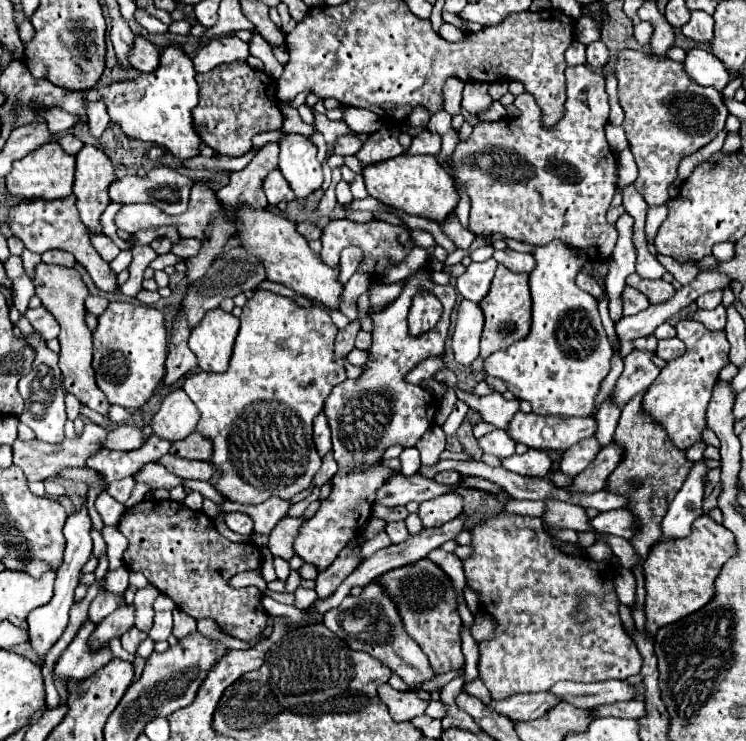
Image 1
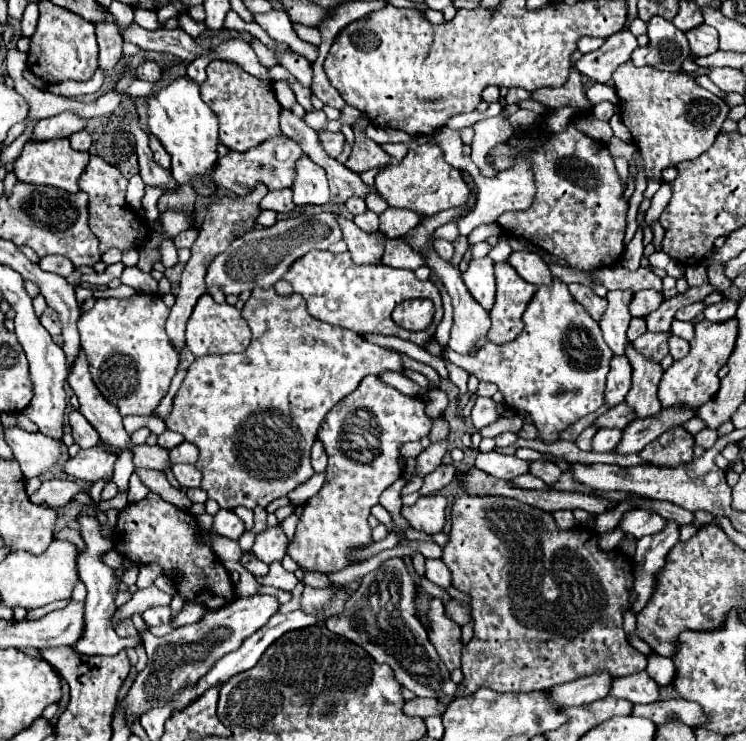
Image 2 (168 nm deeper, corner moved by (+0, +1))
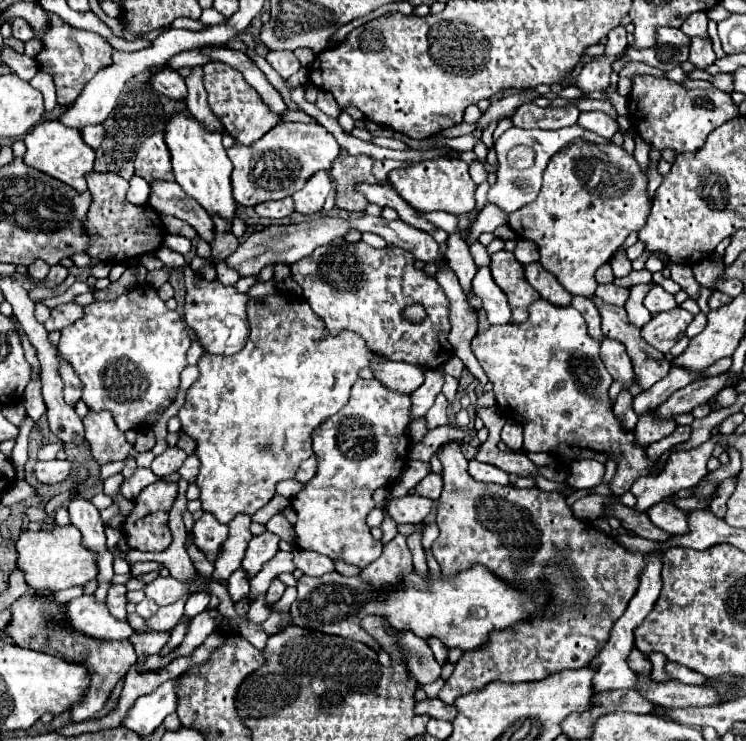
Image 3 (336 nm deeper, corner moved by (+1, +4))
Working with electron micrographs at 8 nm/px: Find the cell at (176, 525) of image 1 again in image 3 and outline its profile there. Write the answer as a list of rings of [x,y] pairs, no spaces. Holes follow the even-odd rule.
[[[159,480],[151,486],[147,486],[135,500],[135,508],[131,512],[131,516],[127,516],[125,524],[123,524],[123,534],[129,538],[131,548],[135,550],[145,550],[145,552],[161,552],[171,544],[171,532],[167,528],[167,518],[169,518],[169,510],[175,502],[177,496],[177,484],[175,482],[167,482],[167,480]]]

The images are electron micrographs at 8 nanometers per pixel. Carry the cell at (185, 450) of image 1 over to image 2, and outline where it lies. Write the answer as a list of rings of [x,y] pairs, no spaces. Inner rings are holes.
[[[188,441],[180,443],[178,447],[174,447],[174,449],[170,451],[172,463],[196,463],[196,457],[200,457],[198,449],[196,449],[192,443],[188,443]]]

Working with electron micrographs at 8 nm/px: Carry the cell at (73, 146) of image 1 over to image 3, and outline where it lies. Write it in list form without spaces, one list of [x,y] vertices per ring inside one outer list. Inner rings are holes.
[[[99,124],[99,126],[85,126],[85,128],[81,130],[81,136],[83,136],[83,140],[85,140],[93,150],[97,150],[97,148],[101,146],[101,142],[103,142],[105,130],[103,130],[101,124]]]

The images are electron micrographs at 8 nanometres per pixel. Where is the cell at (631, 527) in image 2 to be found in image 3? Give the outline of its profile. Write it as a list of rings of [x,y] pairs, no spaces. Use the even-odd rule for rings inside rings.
[[[659,502],[653,508],[647,510],[649,518],[653,520],[655,526],[663,528],[669,534],[687,534],[687,512],[669,504],[669,502]]]

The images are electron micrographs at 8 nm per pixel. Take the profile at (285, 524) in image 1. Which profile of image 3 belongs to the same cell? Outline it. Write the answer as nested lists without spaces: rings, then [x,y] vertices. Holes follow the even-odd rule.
[[[263,532],[261,536],[255,536],[249,542],[245,558],[241,562],[241,568],[245,570],[247,578],[253,578],[261,570],[261,566],[277,554],[277,550],[279,550],[277,542],[279,542],[279,536],[273,532]]]

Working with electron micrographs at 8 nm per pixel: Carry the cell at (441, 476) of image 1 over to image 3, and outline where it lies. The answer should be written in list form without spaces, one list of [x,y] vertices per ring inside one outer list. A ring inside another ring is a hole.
[[[429,472],[429,474],[415,486],[415,492],[417,492],[419,496],[431,498],[431,500],[439,500],[441,490],[443,490],[443,478],[441,478],[439,474],[433,474],[433,472]]]

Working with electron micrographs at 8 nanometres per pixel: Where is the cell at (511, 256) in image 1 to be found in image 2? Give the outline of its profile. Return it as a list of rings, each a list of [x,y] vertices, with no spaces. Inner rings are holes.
[[[514,251],[508,257],[508,263],[516,269],[516,273],[526,279],[528,283],[534,285],[546,285],[552,275],[548,265],[542,261],[542,257],[538,253],[530,253],[530,251]]]

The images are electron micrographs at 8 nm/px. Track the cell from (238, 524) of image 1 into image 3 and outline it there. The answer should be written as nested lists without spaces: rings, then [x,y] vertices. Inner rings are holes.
[[[203,514],[193,526],[195,546],[205,556],[217,556],[227,534],[229,534],[229,528],[225,524],[219,524],[211,514]]]

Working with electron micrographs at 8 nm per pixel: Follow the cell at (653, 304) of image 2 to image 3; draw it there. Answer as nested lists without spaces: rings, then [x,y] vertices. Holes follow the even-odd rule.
[[[655,284],[651,288],[651,292],[645,296],[645,308],[651,312],[651,314],[659,314],[659,312],[667,312],[671,308],[675,308],[677,302],[675,302],[675,296],[665,292],[659,284]]]

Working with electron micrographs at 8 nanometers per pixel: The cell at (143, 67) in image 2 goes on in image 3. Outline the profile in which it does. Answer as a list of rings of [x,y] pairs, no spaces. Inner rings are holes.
[[[163,70],[153,74],[151,86],[161,92],[163,96],[171,98],[171,100],[185,100],[187,98],[187,86],[185,80],[175,72],[175,70]]]

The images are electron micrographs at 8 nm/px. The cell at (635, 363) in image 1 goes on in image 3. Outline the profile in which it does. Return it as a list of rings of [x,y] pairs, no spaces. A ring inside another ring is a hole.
[[[677,306],[669,312],[661,312],[653,316],[651,322],[641,328],[641,336],[651,346],[667,354],[685,336],[685,330],[691,320],[693,320],[693,314]]]

